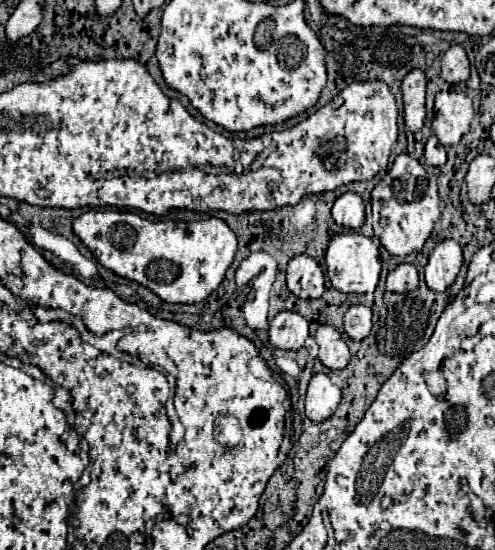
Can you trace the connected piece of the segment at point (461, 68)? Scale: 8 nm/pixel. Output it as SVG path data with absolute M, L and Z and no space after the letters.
M451 45L441 59L441 77L447 83L461 83L469 79L469 59L461 45Z

